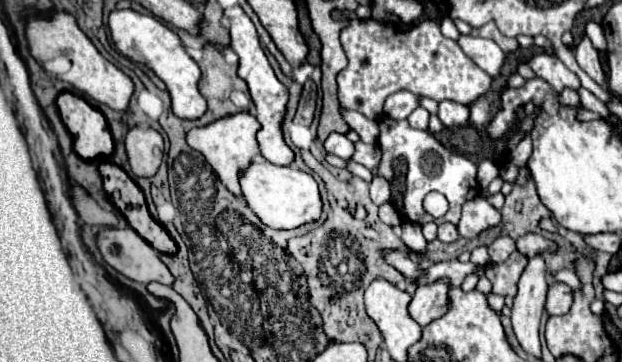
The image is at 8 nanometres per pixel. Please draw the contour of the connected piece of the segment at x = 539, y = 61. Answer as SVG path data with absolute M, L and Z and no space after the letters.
M537 54L529 60L529 66L535 72L535 76L543 78L555 92L561 92L563 88L579 90L581 86L579 78L557 56Z

